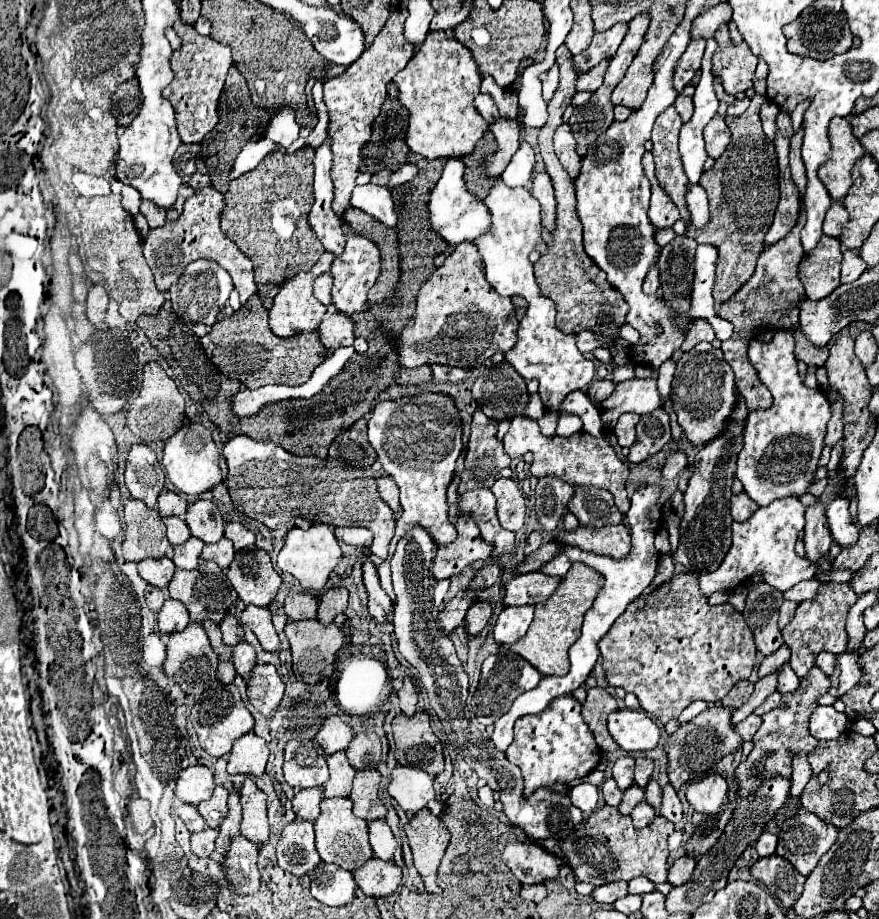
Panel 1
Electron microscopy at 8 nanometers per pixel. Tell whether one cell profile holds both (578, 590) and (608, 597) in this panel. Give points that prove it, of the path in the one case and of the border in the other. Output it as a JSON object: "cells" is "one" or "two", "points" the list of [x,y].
{"cells":"two","points":[[581,632],[584,617],[588,609],[592,608],[600,589],[603,589],[605,581],[600,573],[588,567],[585,563],[576,562],[563,578]]}

